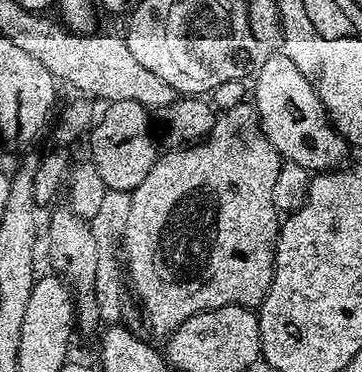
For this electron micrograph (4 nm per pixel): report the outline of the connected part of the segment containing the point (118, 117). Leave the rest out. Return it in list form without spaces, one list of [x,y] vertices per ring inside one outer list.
[[[135,100],[110,102],[104,109],[105,111],[102,114],[100,111],[99,117],[96,119],[95,125],[87,138],[90,148],[93,149],[91,161],[95,164],[99,176],[103,176],[106,191],[125,190],[124,192],[131,192],[135,188],[139,188],[139,184],[143,184],[147,172],[151,172],[151,168],[159,157],[159,149],[157,150],[156,144],[153,143],[153,134],[149,131],[151,114],[143,104],[135,104]]]

